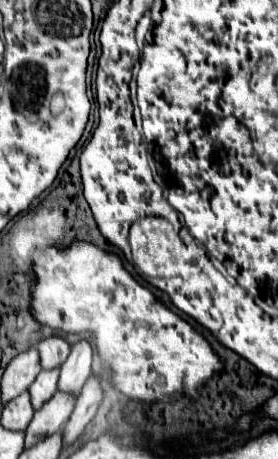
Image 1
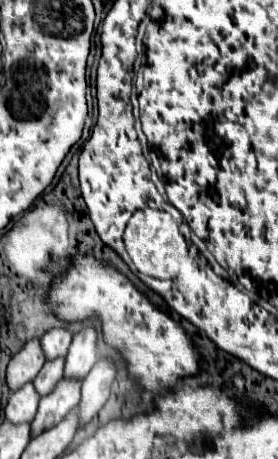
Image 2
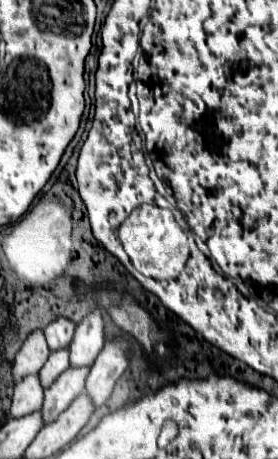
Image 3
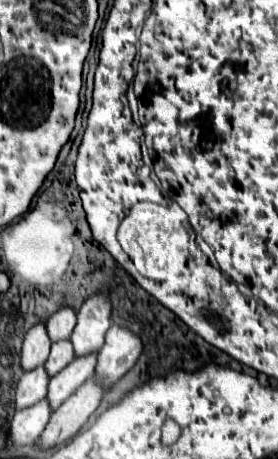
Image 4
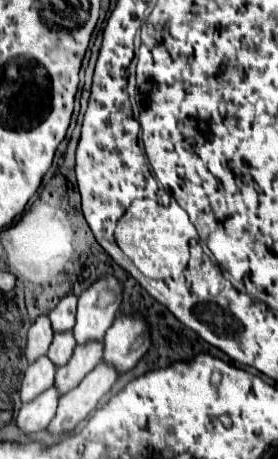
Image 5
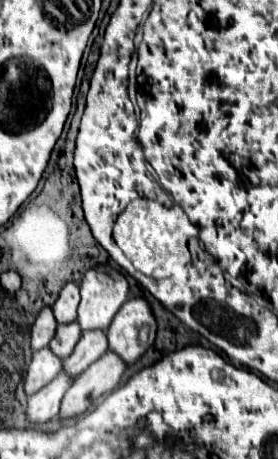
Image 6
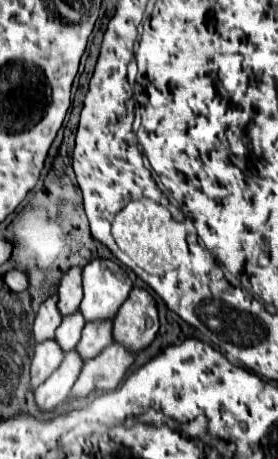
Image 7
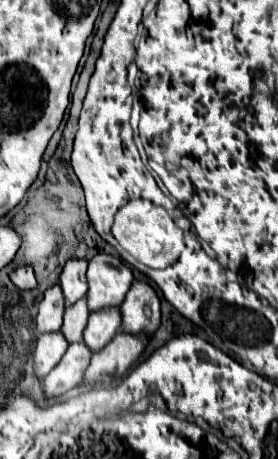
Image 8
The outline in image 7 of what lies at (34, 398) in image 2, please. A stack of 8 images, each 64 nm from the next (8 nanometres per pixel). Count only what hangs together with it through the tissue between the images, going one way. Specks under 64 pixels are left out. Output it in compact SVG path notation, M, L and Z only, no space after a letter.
M54 338L36 344L34 358L32 358L32 366L30 366L32 388L40 386L60 366L62 358L64 358L64 352L62 352L60 344Z

